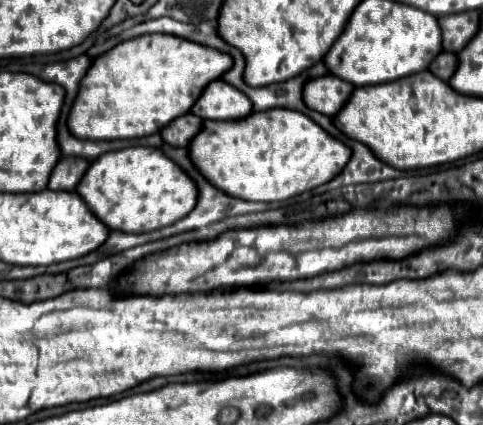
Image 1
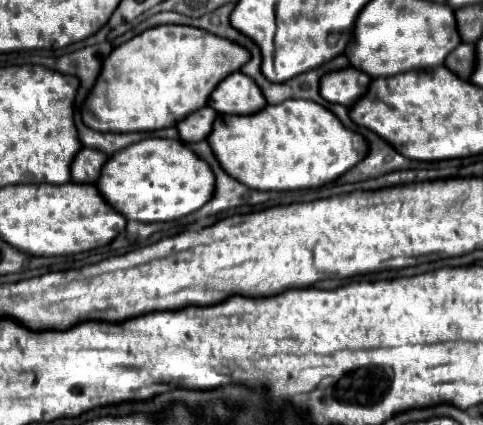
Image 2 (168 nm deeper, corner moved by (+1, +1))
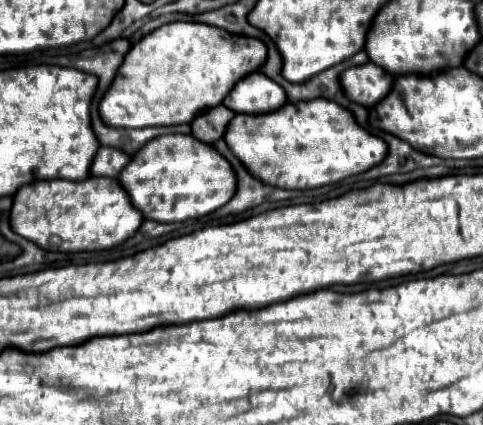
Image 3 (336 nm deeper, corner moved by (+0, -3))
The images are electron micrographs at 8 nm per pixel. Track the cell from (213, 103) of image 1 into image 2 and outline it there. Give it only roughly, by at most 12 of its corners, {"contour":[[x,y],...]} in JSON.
{"contour":[[238,70],[216,86],[208,106],[250,114],[266,106],[258,84]]}

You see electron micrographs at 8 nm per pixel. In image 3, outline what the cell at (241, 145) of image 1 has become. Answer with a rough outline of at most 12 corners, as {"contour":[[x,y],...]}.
{"contour":[[329,100],[237,114],[233,156],[263,184],[313,190],[387,152]]}

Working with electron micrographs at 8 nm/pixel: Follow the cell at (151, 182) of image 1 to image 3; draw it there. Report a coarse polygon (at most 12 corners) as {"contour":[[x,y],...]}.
{"contour":[[193,136],[147,142],[119,174],[145,220],[221,208],[235,172]]}

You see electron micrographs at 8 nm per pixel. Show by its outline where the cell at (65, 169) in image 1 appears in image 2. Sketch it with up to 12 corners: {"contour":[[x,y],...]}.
{"contour":[[82,148],[72,162],[72,182],[98,180],[108,154]]}

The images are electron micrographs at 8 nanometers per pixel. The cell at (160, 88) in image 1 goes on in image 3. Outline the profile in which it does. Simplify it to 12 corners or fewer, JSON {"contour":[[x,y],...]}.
{"contour":[[171,22],[131,46],[99,116],[189,124],[263,64],[261,40]]}

